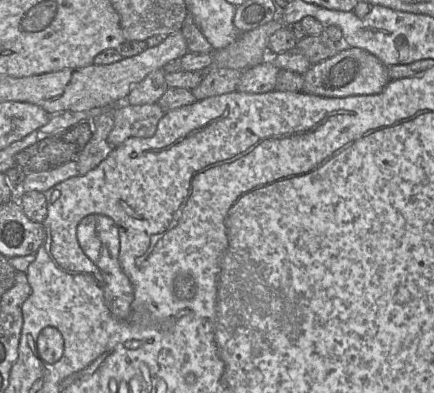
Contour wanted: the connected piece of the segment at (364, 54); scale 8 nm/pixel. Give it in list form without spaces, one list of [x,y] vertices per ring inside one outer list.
[[[347,47],[331,58],[313,64],[303,76],[301,91],[322,97],[378,95],[391,81],[389,67],[375,55],[357,47]]]

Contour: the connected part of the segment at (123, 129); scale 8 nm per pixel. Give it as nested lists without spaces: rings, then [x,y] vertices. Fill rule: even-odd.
[[[123,102],[113,108],[114,126],[108,135],[112,148],[121,145],[131,137],[150,138],[158,122],[165,114],[159,104],[130,105]]]

